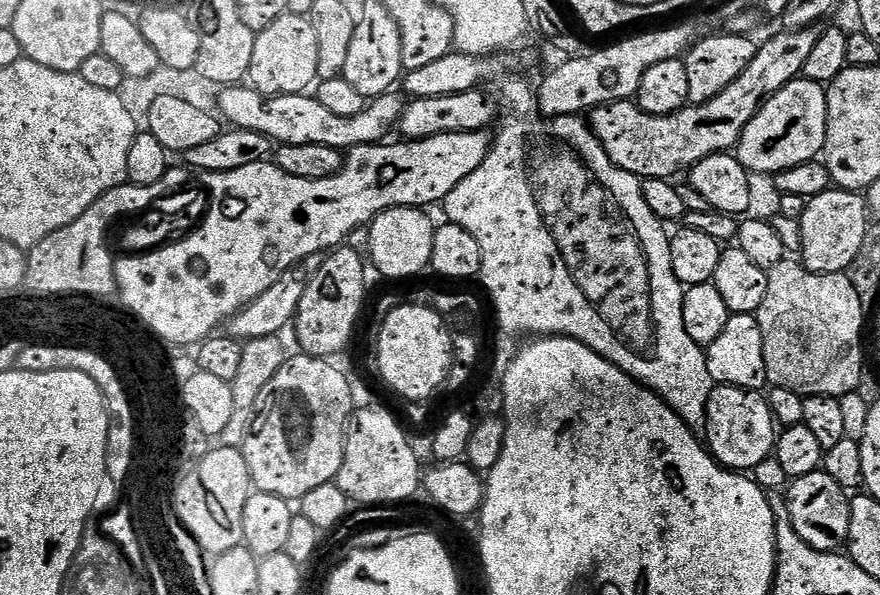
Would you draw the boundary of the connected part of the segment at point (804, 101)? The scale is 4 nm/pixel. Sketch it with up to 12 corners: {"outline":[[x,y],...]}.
{"outline":[[797,78],[750,118],[734,155],[749,173],[817,159],[825,85]]}

